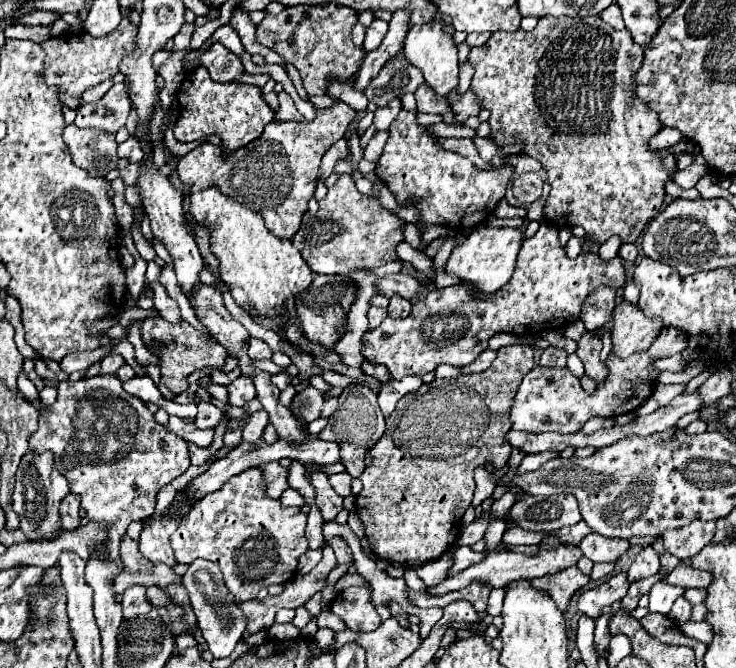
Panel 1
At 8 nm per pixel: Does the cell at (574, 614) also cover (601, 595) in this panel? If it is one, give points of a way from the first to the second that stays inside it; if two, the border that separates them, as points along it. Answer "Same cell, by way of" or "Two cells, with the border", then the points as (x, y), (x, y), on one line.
Two cells, with the border (583, 613), (578, 608), (580, 594), (590, 590), (590, 588), (596, 588), (596, 586), (603, 584)

